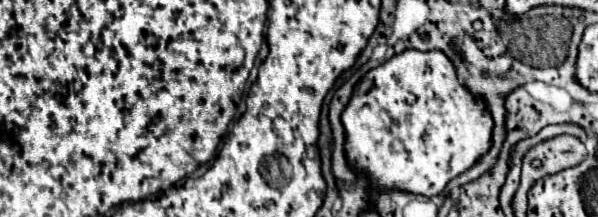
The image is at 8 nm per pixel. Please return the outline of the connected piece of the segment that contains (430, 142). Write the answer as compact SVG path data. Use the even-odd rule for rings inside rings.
M404 50L382 66L370 70L364 82L358 82L348 102L342 124L346 130L346 156L360 174L370 180L374 190L398 188L422 196L440 194L446 184L472 168L492 146L494 120L482 96L474 96L456 78L452 60L442 50Z

